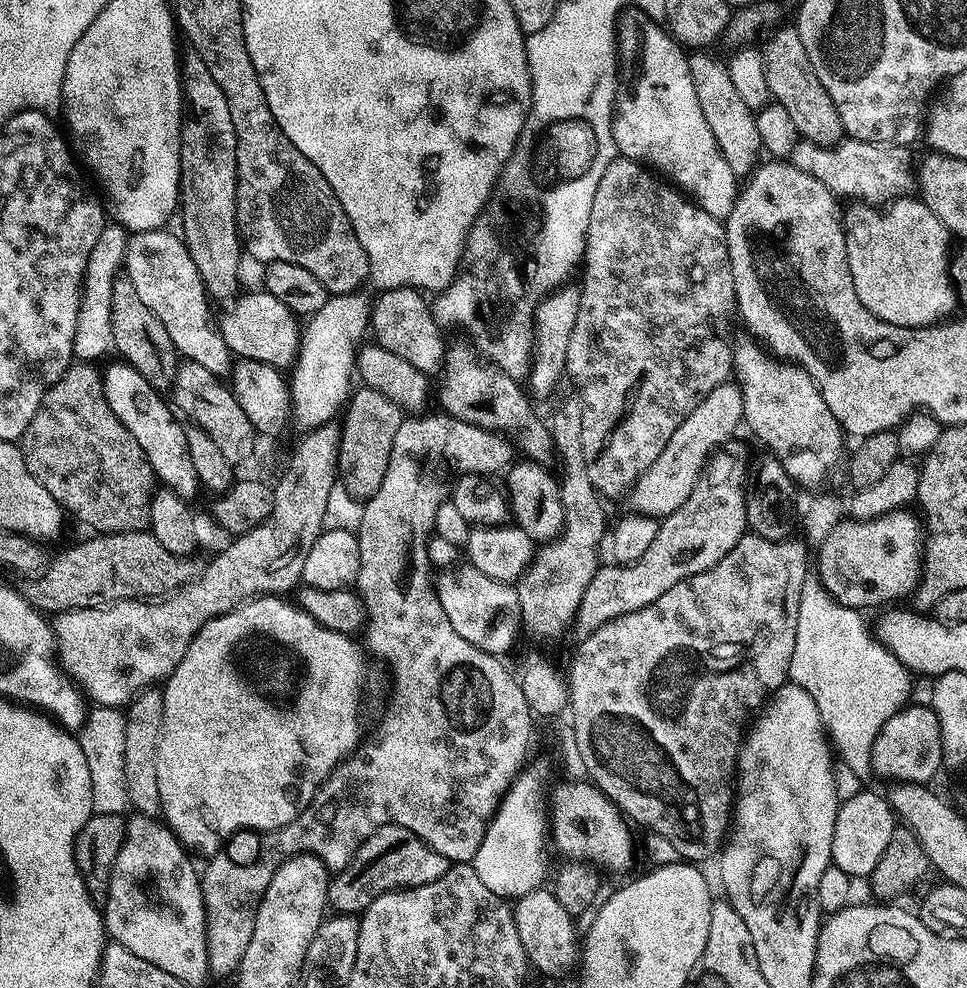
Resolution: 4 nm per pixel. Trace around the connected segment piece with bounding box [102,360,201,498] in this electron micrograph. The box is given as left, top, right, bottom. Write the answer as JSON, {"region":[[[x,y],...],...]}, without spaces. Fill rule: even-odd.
{"region":[[[122,360],[110,365],[102,374],[103,392],[107,405],[114,411],[115,416],[130,434],[138,441],[146,454],[147,461],[152,467],[153,477],[163,487],[185,498],[192,498],[201,487],[198,476],[190,462],[190,453],[185,438],[183,425],[176,423],[165,402],[160,398],[161,393],[146,382],[142,374],[125,364]]]}

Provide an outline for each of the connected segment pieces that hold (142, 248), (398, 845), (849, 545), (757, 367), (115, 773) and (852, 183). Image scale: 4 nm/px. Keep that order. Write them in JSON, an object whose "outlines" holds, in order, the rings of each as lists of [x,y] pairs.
{"outlines":[[[[166,230],[144,232],[144,238],[138,238],[134,244],[126,244],[122,260],[128,263],[126,279],[134,282],[134,290],[138,290],[138,298],[142,298],[150,314],[154,314],[154,318],[166,326],[166,334],[170,334],[170,342],[174,342],[177,353],[185,361],[204,366],[210,370],[210,374],[227,377],[231,373],[234,357],[228,351],[224,336],[214,320],[212,324],[212,312],[208,309],[210,292],[206,287],[205,273],[202,268],[200,273],[183,239],[176,235],[168,240]]],[[[397,824],[382,826],[354,854],[354,858],[341,872],[328,881],[328,908],[336,914],[360,914],[383,892],[401,888],[417,888],[438,882],[448,872],[450,861],[438,850],[422,842],[410,830]]],[[[897,510],[880,516],[877,520],[841,519],[828,531],[827,536],[819,541],[820,573],[818,579],[838,603],[847,608],[865,610],[876,608],[879,604],[888,604],[891,600],[900,600],[903,596],[911,597],[916,585],[920,583],[922,567],[922,524],[908,510]]],[[[737,343],[732,349],[734,376],[744,395],[743,423],[746,428],[748,424],[749,430],[764,443],[763,447],[767,451],[779,458],[782,470],[790,474],[793,484],[801,489],[816,488],[839,464],[841,467],[846,456],[846,448],[844,452],[846,433],[841,428],[838,418],[834,418],[830,406],[826,406],[826,398],[822,398],[819,386],[810,378],[806,369],[797,368],[791,362],[773,362],[769,353],[759,343],[751,343]]],[[[100,705],[93,707],[84,720],[78,739],[90,771],[93,813],[123,815],[129,807],[125,778],[126,726],[124,712],[121,709]]],[[[799,139],[792,150],[790,162],[798,170],[818,178],[837,198],[854,196],[853,199],[866,202],[891,201],[905,195],[908,187],[913,187],[912,156],[902,144],[879,144],[865,140],[841,139],[834,145],[815,144],[814,141]]]]}

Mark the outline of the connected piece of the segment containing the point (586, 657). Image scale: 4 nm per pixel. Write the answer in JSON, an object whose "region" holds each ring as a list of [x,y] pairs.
{"region":[[[745,534],[734,546],[734,550],[730,550],[730,554],[726,554],[726,558],[719,560],[714,566],[710,566],[710,570],[702,570],[702,574],[694,574],[690,578],[686,578],[682,582],[678,582],[678,586],[673,586],[671,590],[666,590],[666,594],[662,594],[662,598],[658,598],[658,602],[654,602],[650,606],[646,606],[642,610],[634,610],[630,614],[622,614],[618,618],[614,618],[610,622],[606,622],[591,633],[591,635],[583,637],[579,641],[580,645],[576,648],[576,657],[572,660],[572,669],[567,669],[566,679],[568,681],[568,708],[572,712],[572,724],[570,730],[574,734],[574,738],[578,742],[578,754],[582,754],[582,762],[588,771],[587,779],[591,781],[595,787],[599,788],[621,813],[633,825],[641,824],[644,830],[649,833],[657,832],[663,838],[668,838],[671,845],[676,849],[680,858],[688,862],[701,862],[707,856],[715,857],[721,851],[722,845],[726,840],[726,833],[730,828],[730,821],[734,815],[734,781],[738,776],[738,761],[740,758],[740,745],[744,743],[746,735],[746,725],[749,723],[750,717],[753,715],[752,708],[759,709],[789,679],[788,671],[790,670],[790,658],[794,658],[794,634],[796,633],[796,607],[800,601],[802,594],[802,586],[805,580],[809,579],[808,572],[808,548],[800,540],[792,540],[793,538],[785,538],[783,540],[771,540],[770,538],[762,538],[755,534]]]}

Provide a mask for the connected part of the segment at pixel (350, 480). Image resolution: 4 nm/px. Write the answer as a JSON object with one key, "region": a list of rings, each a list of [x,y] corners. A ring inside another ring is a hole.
{"region":[[[363,386],[357,387],[351,393],[350,399],[343,409],[342,420],[344,424],[340,428],[340,463],[338,465],[338,476],[353,496],[367,498],[373,496],[382,486],[382,478],[386,478],[386,465],[390,462],[390,450],[394,450],[394,434],[398,434],[398,426],[406,419],[405,413],[399,404],[395,404],[384,393],[379,393],[373,388]]]}

